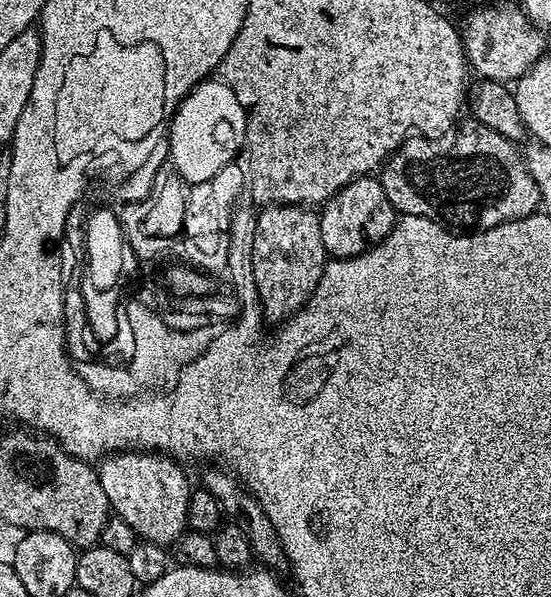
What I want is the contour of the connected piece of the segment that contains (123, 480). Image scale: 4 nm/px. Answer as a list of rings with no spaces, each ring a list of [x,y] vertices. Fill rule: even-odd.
[[[123,449],[111,453],[98,464],[101,489],[109,497],[112,512],[135,531],[140,540],[170,548],[188,530],[187,510],[193,485],[176,460],[146,449]]]

